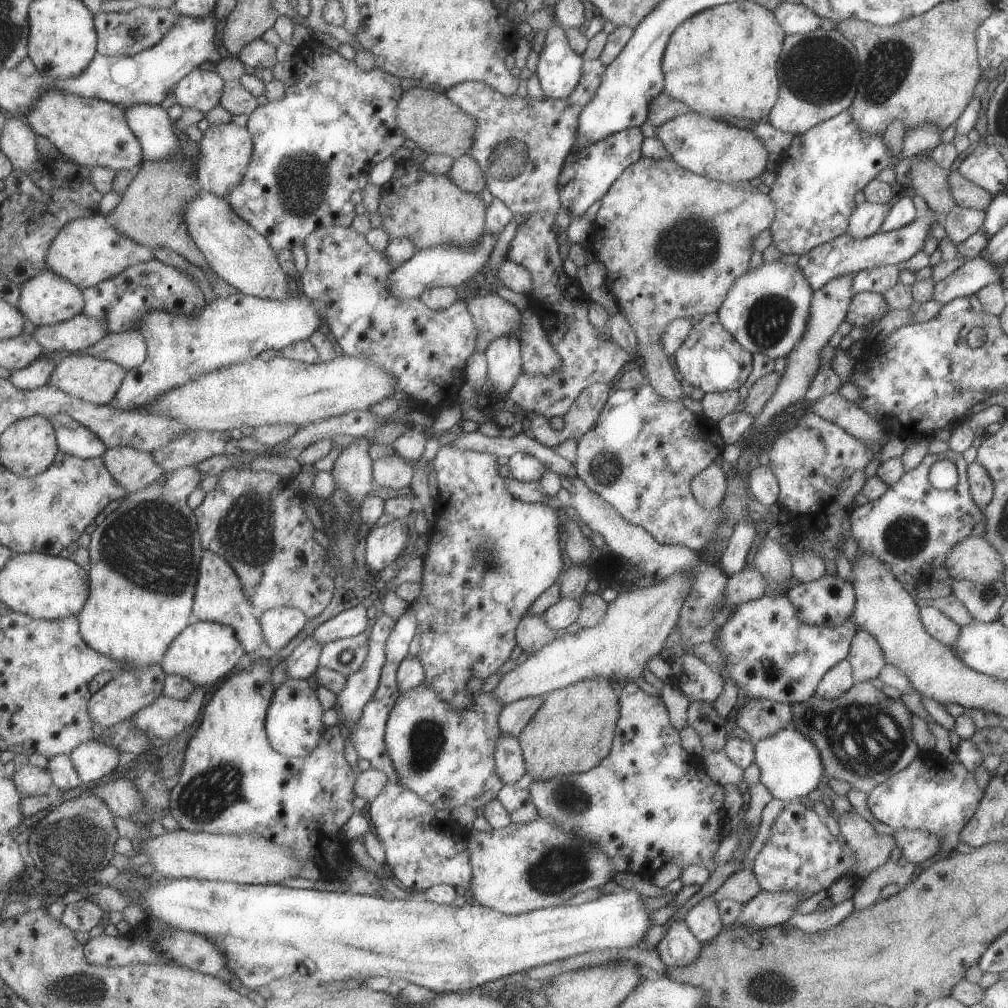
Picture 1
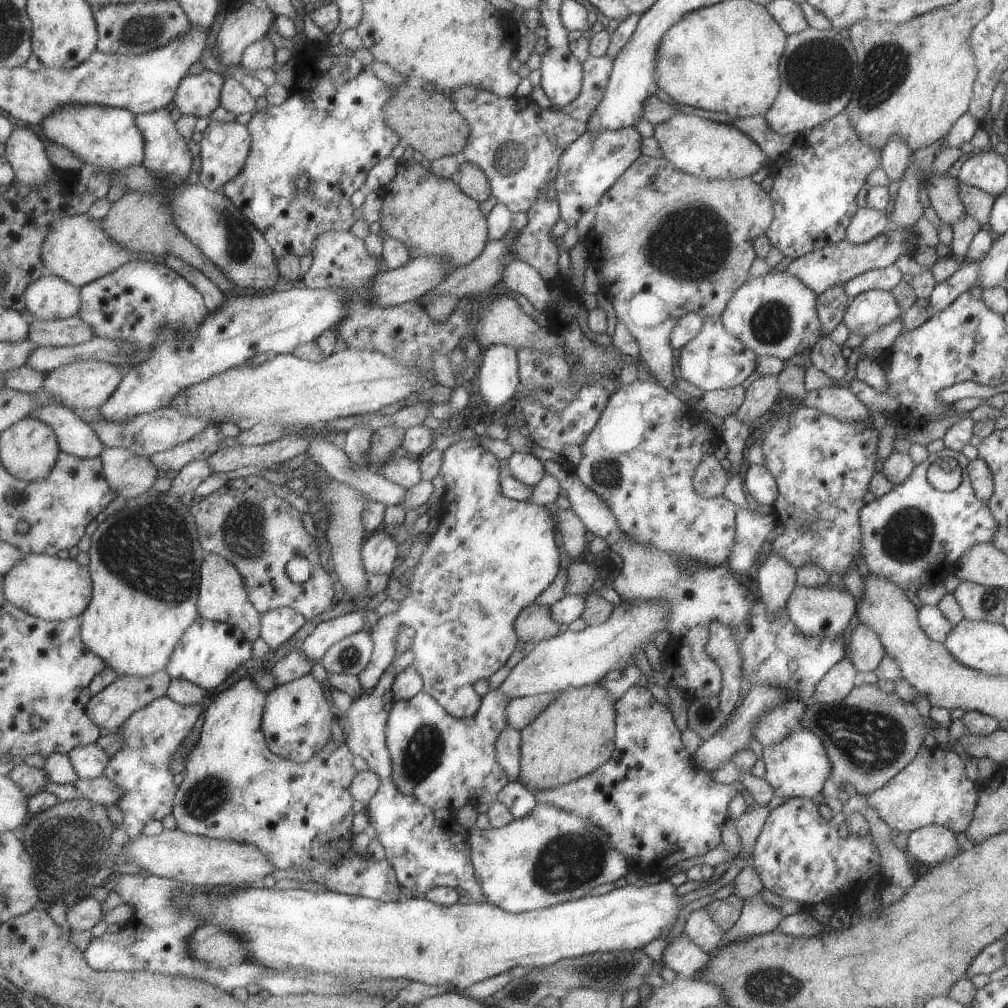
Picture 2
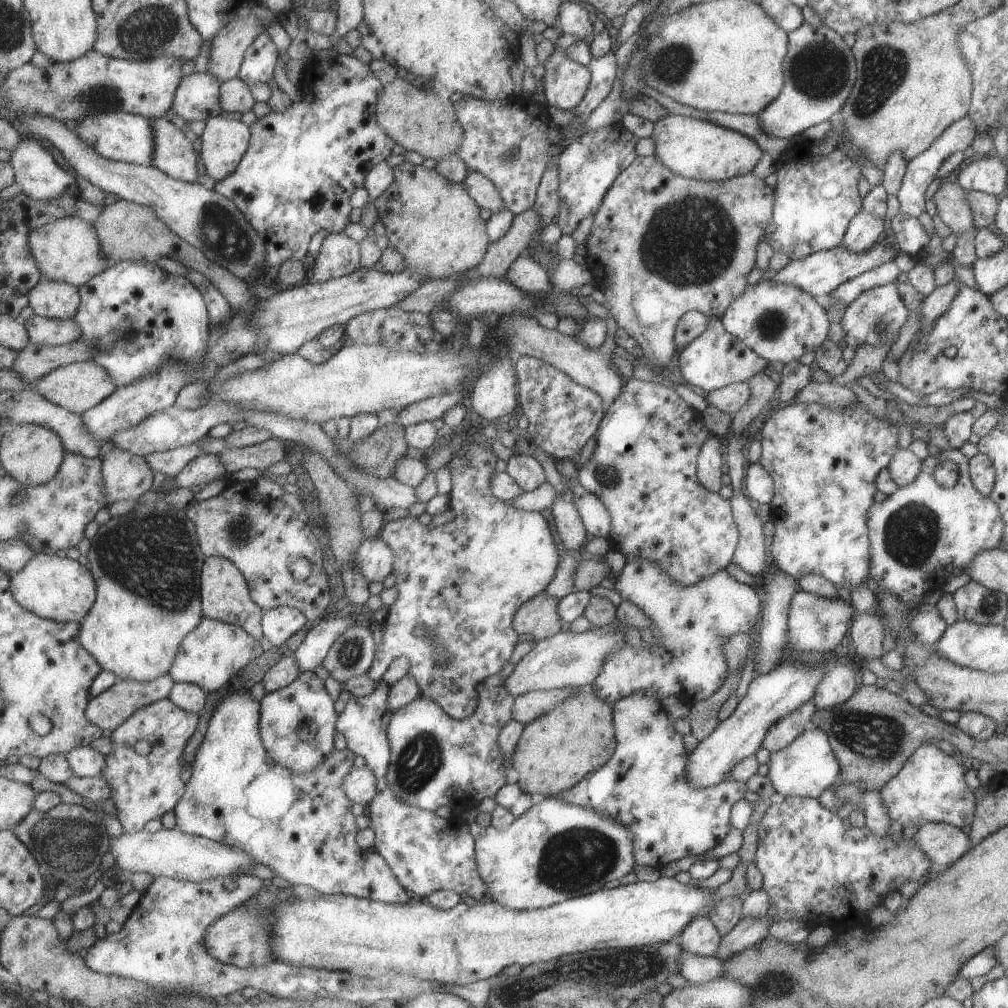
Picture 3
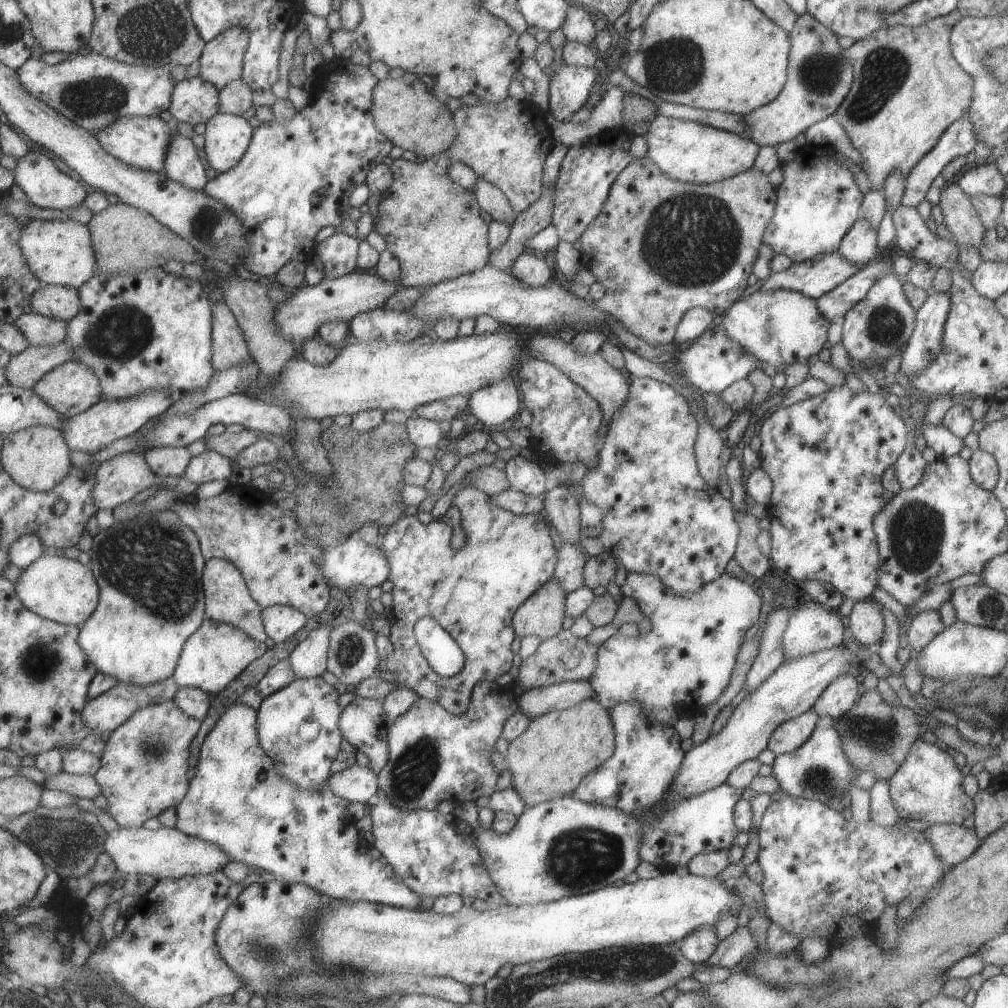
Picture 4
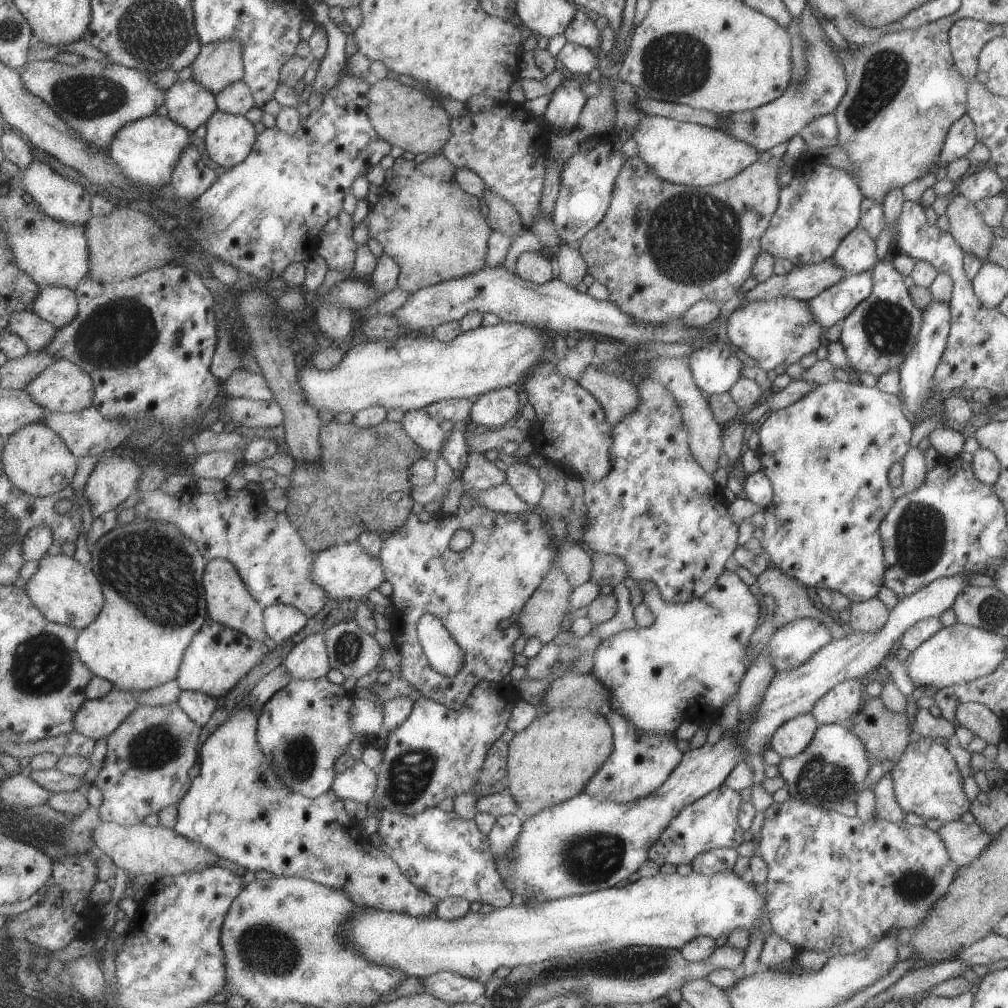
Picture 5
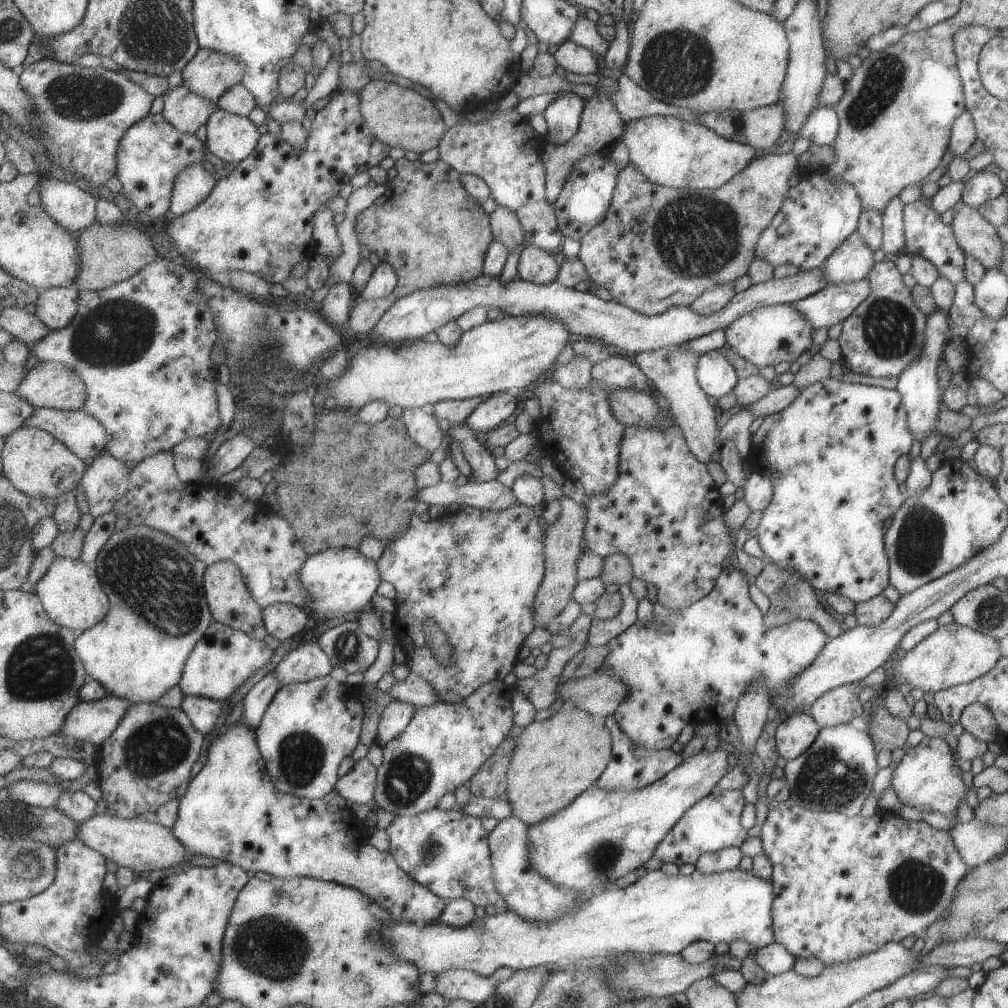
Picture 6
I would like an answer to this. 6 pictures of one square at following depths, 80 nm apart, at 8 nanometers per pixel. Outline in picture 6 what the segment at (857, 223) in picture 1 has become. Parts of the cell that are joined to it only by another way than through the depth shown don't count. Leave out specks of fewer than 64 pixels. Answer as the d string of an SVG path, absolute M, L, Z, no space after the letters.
M854 231L817 269L822 270L828 284L854 282L868 277L873 253Z

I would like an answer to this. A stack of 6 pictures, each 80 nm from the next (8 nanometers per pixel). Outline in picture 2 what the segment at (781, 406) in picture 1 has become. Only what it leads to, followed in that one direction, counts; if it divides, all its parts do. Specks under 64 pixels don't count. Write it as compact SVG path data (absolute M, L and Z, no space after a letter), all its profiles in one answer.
M835 284L835 286L825 288L821 294L817 294L816 300L815 308L817 308L819 324L821 324L819 334L826 336L842 322L845 310L851 304L851 299L845 296L843 284Z

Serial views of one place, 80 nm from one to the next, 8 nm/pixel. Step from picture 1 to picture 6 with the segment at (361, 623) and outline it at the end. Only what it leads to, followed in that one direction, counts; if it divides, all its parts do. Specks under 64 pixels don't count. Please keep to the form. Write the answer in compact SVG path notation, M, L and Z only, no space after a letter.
M315 639L291 652L279 664L275 674L285 686L327 677L333 668L331 658L325 653L320 640Z

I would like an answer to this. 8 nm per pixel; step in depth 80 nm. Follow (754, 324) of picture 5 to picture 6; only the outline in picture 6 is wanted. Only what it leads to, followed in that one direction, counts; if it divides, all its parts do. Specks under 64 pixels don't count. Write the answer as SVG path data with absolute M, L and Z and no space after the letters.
M782 303L744 313L723 329L723 333L725 333L725 342L733 348L733 352L760 368L775 367L780 363L793 363L801 353L806 352L813 345L811 341L813 330L806 319L794 311L789 303Z

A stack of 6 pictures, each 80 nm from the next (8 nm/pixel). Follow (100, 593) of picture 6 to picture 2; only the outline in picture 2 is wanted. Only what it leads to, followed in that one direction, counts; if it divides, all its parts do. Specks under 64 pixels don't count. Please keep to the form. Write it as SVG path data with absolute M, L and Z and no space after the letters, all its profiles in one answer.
M29 554L6 575L6 596L32 616L47 621L67 621L82 617L90 607L94 581L90 568L82 566L76 559L61 560L57 556Z

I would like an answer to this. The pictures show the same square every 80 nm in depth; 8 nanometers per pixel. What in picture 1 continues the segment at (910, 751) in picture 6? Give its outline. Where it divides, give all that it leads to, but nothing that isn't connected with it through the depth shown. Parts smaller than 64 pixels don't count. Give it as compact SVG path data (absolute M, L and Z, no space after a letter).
M934 750L921 751L904 769L886 778L869 792L866 804L875 820L893 831L927 830L939 837L939 853L946 856L954 852L959 832L971 819L984 789L977 786L975 776L955 760L946 760Z

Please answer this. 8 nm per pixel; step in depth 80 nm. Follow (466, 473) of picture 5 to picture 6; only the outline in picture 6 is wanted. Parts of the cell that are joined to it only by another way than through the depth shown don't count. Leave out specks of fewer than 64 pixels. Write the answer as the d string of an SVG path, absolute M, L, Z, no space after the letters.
M455 425L448 432L448 438L454 438L466 461L472 469L471 479L477 483L487 483L499 478L499 468L495 466L495 458L491 450L485 446L482 436L472 431L470 426Z

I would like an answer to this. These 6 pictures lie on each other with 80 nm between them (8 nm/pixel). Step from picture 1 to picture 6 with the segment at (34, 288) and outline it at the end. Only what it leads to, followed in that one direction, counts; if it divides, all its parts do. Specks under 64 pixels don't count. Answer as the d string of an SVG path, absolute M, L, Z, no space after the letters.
M76 287L48 289L41 292L35 314L51 331L62 330L78 316L80 296Z

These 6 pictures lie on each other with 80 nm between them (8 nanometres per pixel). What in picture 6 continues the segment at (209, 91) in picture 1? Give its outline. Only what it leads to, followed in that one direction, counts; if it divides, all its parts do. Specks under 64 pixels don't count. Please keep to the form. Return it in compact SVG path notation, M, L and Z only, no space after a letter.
M184 83L167 89L163 99L163 116L183 133L194 134L201 126L207 125L211 116L215 115L215 110L218 110L215 102L203 100L203 96L190 90Z

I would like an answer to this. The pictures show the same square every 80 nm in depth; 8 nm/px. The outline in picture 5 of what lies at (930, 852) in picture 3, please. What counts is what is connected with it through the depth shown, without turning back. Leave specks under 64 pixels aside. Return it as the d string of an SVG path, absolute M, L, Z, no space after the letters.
M955 820L941 825L936 832L957 867L971 864L995 840L995 836L983 832L977 822L963 824Z

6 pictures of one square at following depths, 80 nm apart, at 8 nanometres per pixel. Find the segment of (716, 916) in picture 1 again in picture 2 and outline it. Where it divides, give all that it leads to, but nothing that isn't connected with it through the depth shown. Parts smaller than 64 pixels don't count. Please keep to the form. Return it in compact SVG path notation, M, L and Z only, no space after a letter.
M705 907L696 909L689 914L683 924L683 934L705 953L713 953L724 945L719 926L709 918Z

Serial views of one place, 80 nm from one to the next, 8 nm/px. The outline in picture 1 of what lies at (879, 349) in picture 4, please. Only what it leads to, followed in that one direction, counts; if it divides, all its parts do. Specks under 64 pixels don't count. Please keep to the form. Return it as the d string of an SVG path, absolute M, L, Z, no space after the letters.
M856 293L850 300L845 320L851 324L851 326L865 326L871 322L874 318L879 320L883 311L889 310L886 306L884 298L877 293Z

